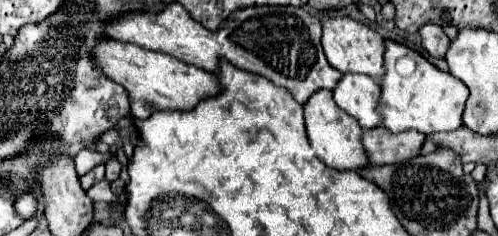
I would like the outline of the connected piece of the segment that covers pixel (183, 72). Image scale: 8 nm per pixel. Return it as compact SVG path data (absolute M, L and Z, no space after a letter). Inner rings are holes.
M102 38L94 48L94 60L108 78L128 90L132 98L132 116L138 120L150 118L154 110L192 110L200 100L220 94L220 82L212 72L184 64L162 52L144 50L136 44Z

